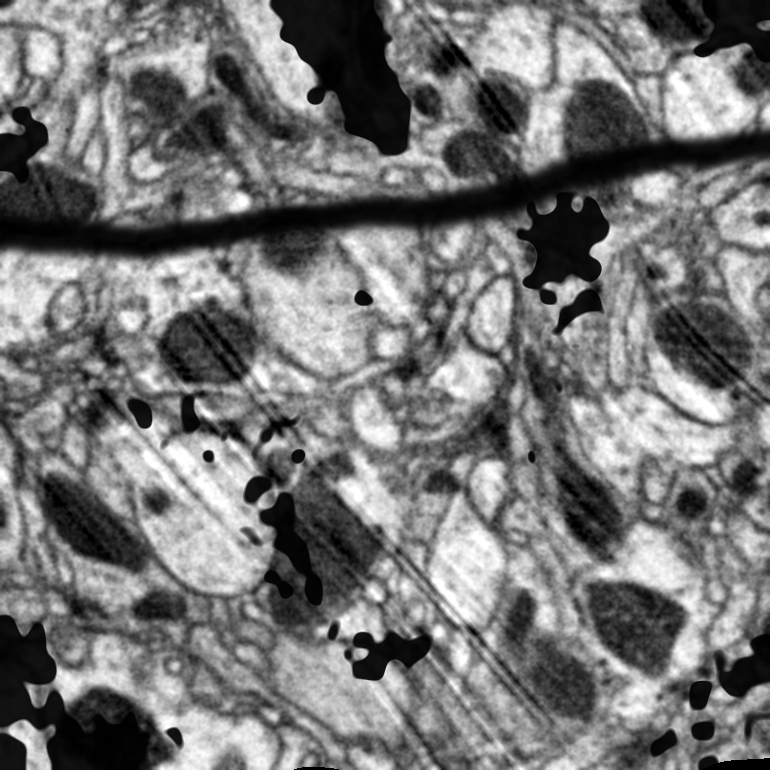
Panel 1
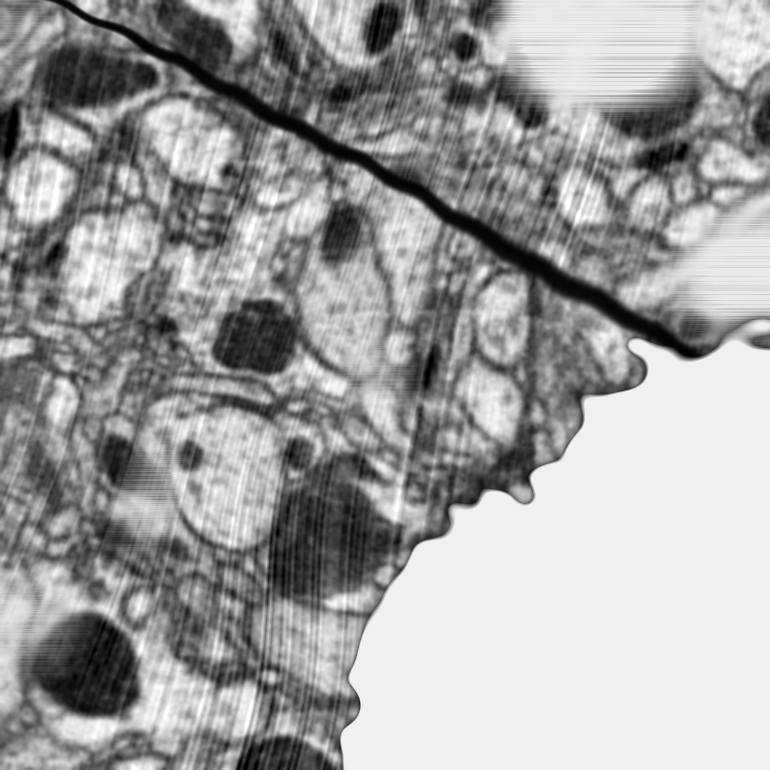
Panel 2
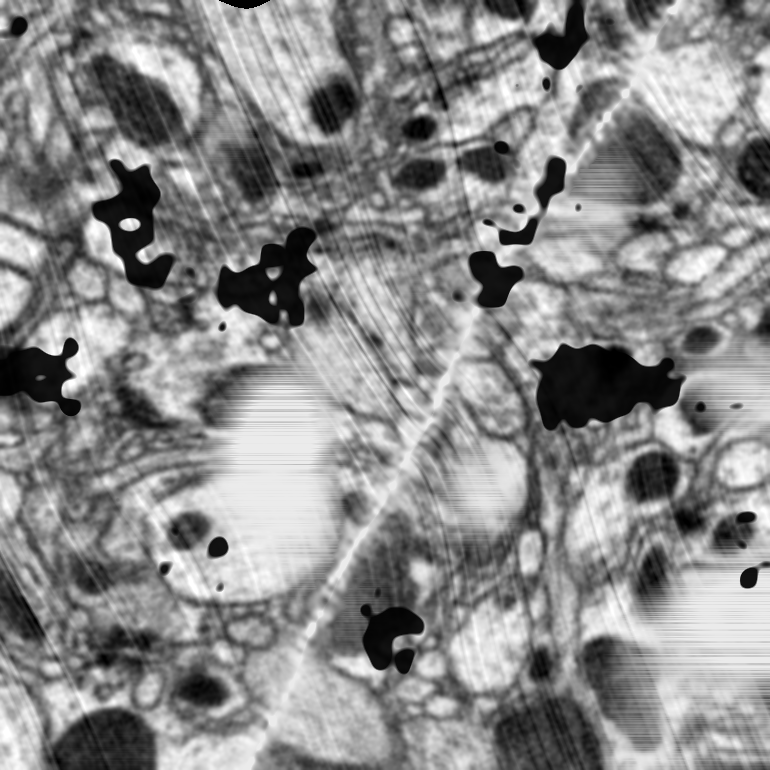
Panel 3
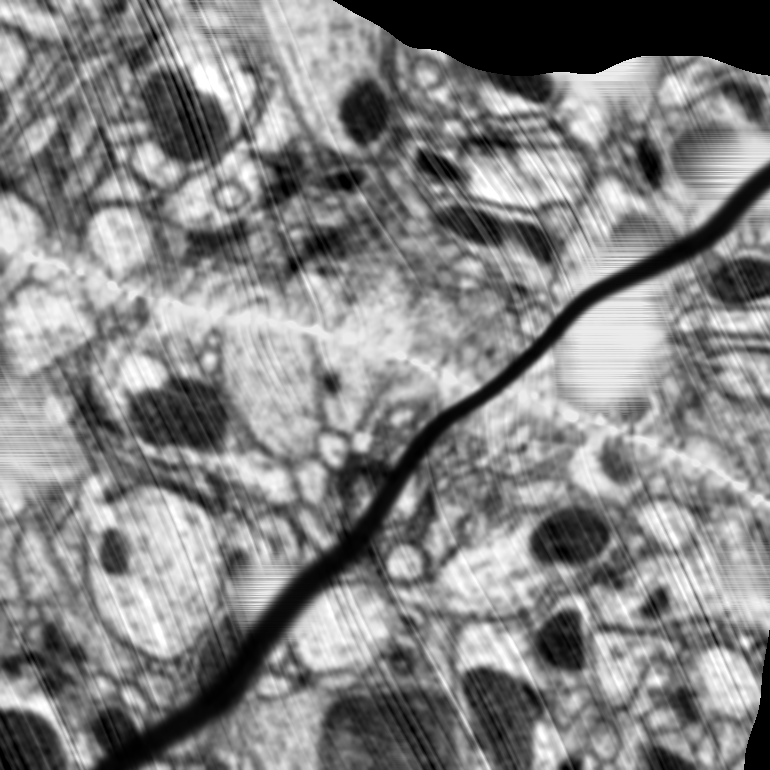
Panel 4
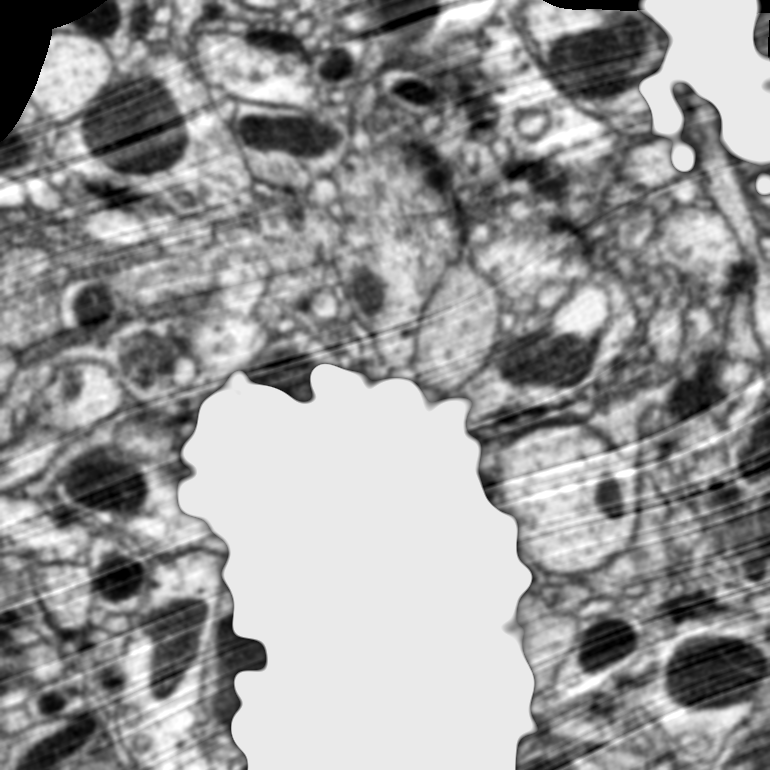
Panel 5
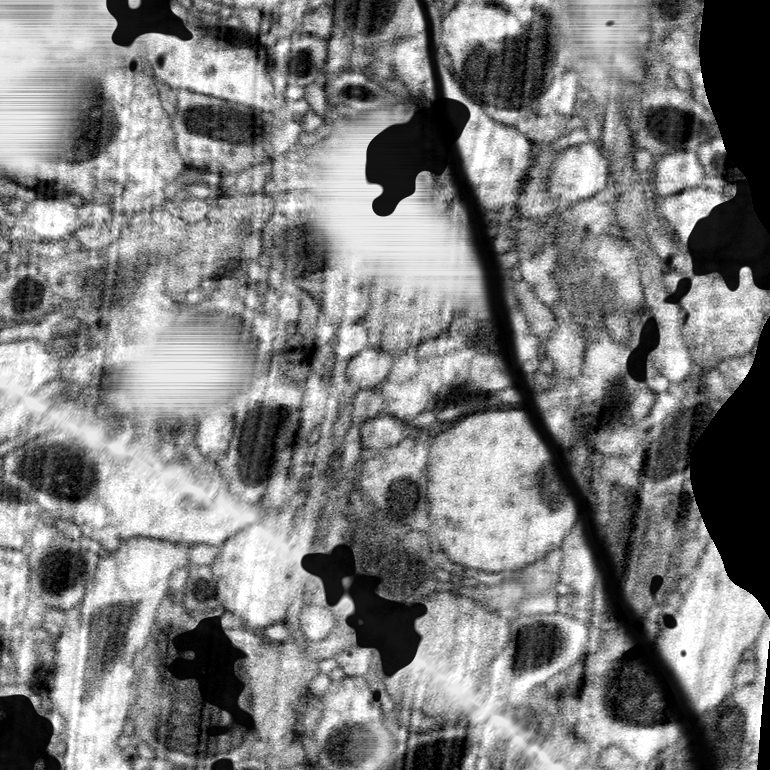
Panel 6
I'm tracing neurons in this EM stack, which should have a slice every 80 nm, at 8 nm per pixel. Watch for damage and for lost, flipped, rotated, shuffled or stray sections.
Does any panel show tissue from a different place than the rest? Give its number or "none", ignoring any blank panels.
none

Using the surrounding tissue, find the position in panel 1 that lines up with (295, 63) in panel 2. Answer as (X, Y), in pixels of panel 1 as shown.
(246, 100)

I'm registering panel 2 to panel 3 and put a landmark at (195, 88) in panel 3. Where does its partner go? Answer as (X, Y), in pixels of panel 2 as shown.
(257, 23)

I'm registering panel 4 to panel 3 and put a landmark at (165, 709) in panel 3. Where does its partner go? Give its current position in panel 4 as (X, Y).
(84, 741)

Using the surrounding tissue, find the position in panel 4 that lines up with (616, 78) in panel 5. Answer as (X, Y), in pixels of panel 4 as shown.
(167, 137)

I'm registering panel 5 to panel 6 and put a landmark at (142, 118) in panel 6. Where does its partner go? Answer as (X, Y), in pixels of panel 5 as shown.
(203, 128)

